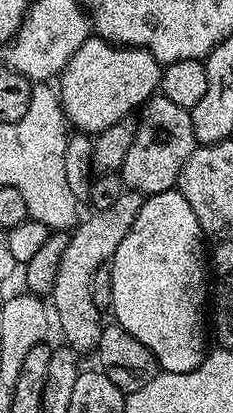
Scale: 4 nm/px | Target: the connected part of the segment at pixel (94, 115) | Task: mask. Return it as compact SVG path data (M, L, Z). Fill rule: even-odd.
M89 35L88 40L74 50L74 58L66 62L58 77L60 104L67 123L85 134L95 134L106 130L106 126L114 126L114 122L129 119L141 105L157 95L161 71L160 61L145 48L111 44L101 36Z

